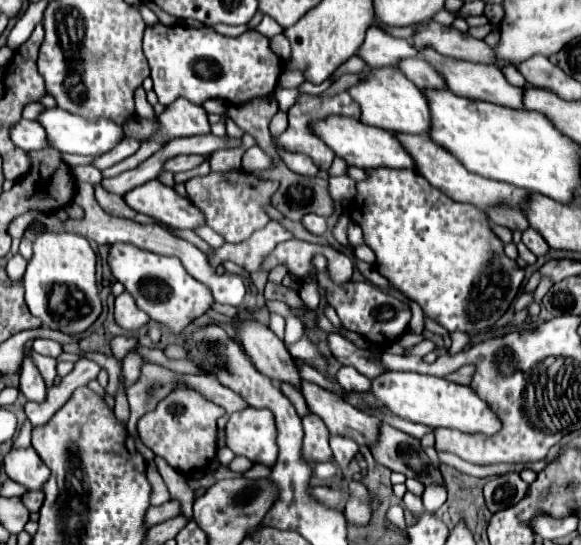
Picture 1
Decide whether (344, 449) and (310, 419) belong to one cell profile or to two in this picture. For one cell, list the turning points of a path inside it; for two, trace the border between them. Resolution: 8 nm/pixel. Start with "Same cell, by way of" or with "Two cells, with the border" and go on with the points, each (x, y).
Two cells, with the border (330, 434), (329, 444), (331, 450), (333, 451), (333, 462)

